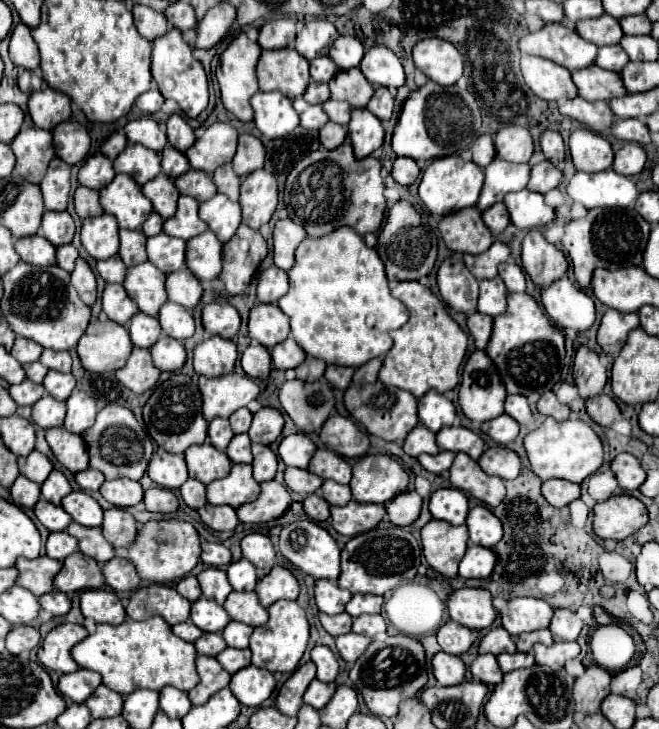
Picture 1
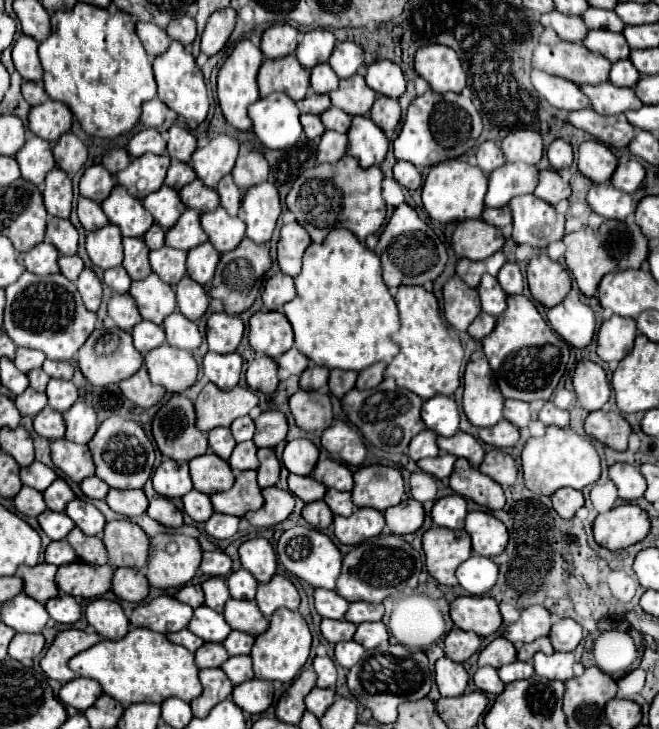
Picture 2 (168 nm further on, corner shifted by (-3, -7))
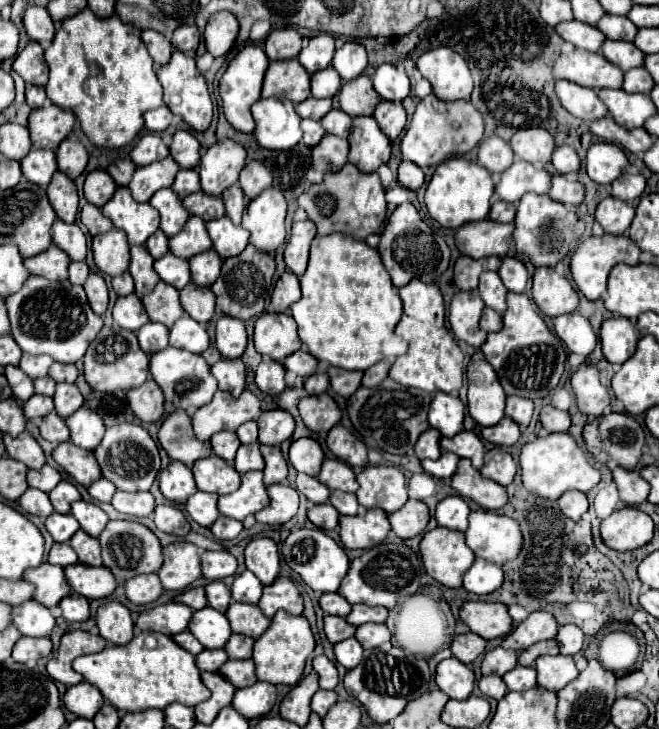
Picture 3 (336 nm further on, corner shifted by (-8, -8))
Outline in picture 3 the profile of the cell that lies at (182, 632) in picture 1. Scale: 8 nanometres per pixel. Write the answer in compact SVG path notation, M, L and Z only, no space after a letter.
M183 631L183 633L173 635L173 641L179 643L183 649L187 649L187 651L193 653L193 655L199 655L199 653L205 649L205 647L193 637L193 633L189 633L189 631Z

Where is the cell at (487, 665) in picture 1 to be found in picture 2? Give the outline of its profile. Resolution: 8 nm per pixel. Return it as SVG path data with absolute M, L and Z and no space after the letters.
M488 666L478 668L478 672L474 674L474 684L480 692L486 692L486 694L500 694L504 690L504 684L498 678L496 668L488 668Z

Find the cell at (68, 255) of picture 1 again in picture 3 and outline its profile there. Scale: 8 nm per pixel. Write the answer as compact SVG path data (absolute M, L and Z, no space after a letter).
M71 261L69 265L69 281L73 285L83 285L89 275L89 267L85 261Z

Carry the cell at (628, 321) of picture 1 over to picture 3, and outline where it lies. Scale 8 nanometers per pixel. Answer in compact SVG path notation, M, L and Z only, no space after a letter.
M611 317L601 325L601 347L609 363L625 363L637 349L637 327L623 317Z

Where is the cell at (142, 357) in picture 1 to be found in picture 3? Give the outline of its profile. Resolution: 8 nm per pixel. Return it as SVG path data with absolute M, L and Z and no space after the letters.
M151 377L143 385L129 389L127 399L129 399L133 413L141 421L153 423L153 421L161 419L161 415L163 415L163 391L159 389L159 385L155 385L155 381Z

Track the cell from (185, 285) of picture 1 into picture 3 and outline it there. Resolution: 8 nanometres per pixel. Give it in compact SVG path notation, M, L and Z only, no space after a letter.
M189 283L181 291L181 305L195 321L207 323L215 313L215 295L209 287L197 287Z

